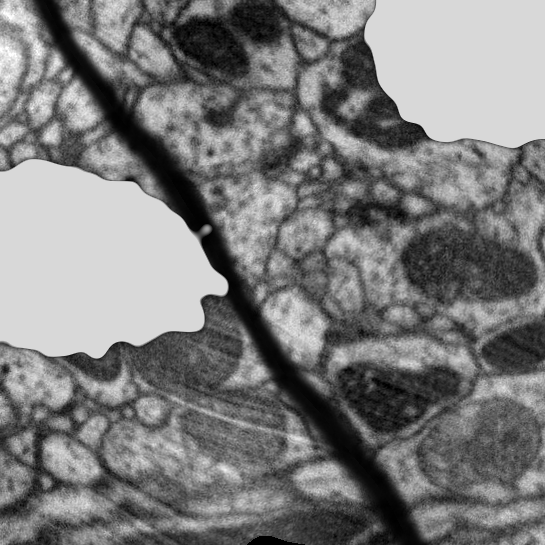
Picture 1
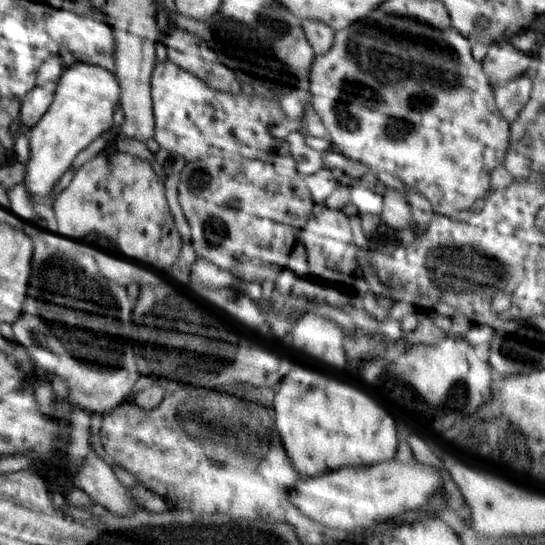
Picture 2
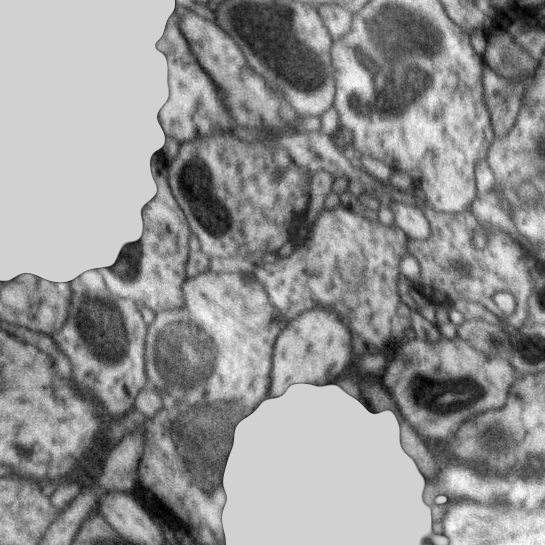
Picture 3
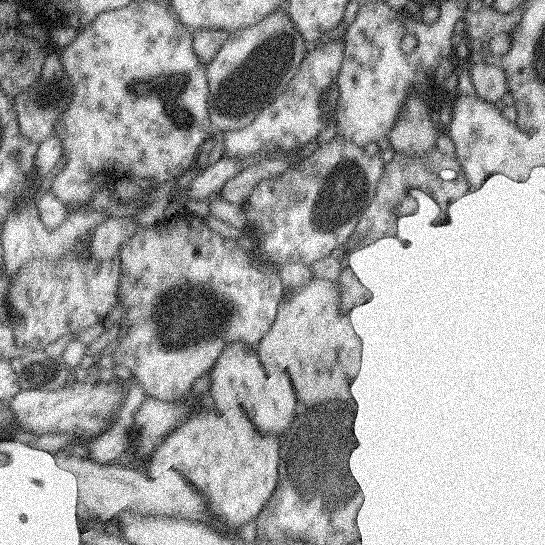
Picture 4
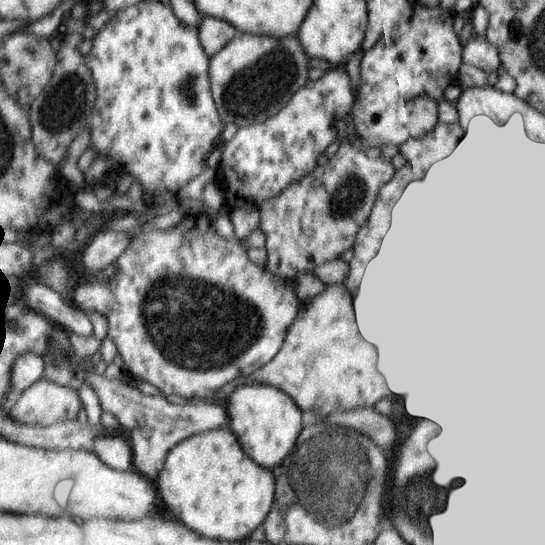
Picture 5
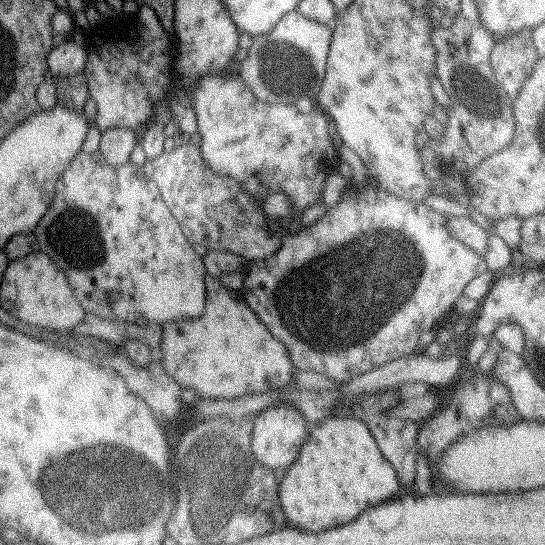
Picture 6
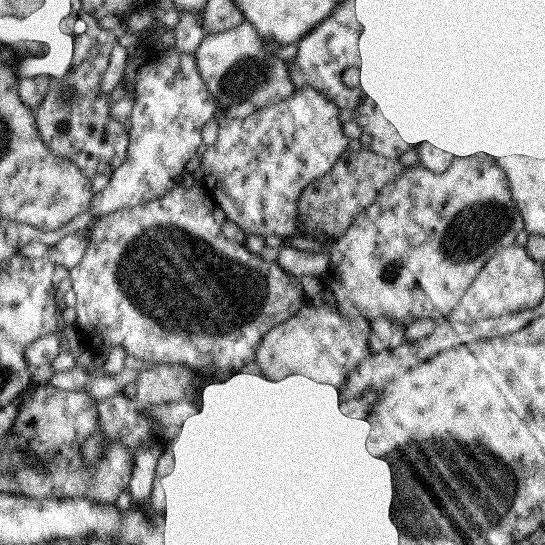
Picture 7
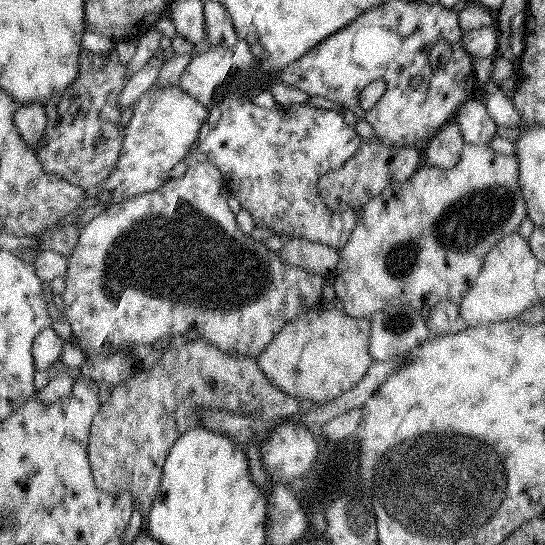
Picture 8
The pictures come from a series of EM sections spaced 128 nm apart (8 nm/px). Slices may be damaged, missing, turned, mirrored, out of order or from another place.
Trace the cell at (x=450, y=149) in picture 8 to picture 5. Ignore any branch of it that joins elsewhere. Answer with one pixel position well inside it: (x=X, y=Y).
(x=417, y=118)

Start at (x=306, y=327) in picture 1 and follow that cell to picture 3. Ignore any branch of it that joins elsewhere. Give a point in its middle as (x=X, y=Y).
(x=313, y=347)

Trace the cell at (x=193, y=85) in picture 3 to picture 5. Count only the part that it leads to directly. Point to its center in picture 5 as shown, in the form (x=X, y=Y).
(x=401, y=52)

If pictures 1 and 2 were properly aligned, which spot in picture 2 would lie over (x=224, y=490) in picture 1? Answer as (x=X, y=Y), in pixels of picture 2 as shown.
(x=208, y=482)

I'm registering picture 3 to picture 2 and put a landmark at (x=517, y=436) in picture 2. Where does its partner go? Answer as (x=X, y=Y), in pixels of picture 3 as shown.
(x=528, y=420)

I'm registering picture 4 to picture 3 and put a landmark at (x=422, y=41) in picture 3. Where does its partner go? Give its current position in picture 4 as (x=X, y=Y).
(x=117, y=54)

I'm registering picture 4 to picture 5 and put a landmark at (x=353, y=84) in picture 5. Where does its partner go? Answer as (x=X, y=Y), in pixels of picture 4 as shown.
(x=344, y=65)

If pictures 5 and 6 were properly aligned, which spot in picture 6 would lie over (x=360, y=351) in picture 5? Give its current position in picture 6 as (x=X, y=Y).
(x=198, y=341)

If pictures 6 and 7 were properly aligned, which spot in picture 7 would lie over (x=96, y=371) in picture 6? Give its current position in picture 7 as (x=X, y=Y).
(x=448, y=369)

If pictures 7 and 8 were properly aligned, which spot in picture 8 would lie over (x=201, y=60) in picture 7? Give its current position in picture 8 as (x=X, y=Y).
(x=193, y=76)

